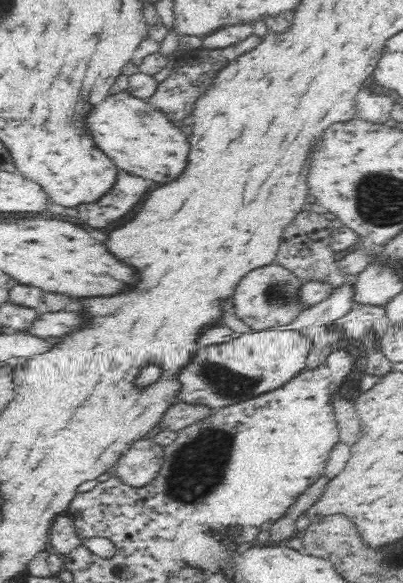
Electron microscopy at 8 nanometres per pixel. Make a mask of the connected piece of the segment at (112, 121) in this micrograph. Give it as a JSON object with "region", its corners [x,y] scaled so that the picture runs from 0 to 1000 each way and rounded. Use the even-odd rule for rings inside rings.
{"region":[[[285,153],[285,160],[290,163],[270,163],[251,177],[241,177],[211,204],[216,225],[231,232],[236,249],[251,259],[261,259],[261,266],[270,266],[295,290],[310,290],[355,307],[419,314],[464,283],[469,245],[464,245],[459,228],[449,228],[439,221],[439,211],[424,211],[367,172],[335,166],[315,154]],[[236,235],[256,235],[256,238],[236,238]]]}

